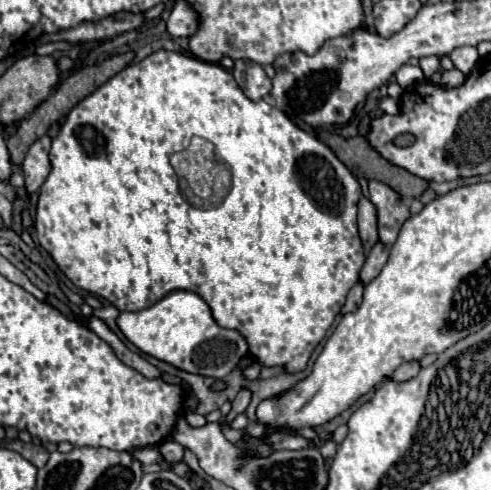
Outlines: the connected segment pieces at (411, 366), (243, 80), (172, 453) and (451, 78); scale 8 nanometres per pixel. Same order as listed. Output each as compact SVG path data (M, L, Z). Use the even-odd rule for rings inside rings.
M405 362L405 364L401 364L401 366L395 370L393 380L403 382L403 380L409 380L409 378L415 378L415 376L417 376L417 370L419 370L419 362Z
M235 60L233 76L243 94L249 100L261 100L267 98L271 92L271 80L265 74L263 66L251 60Z
M177 442L161 444L161 452L163 456L167 456L167 460L183 460L183 446Z
M457 68L441 70L441 84L443 86L459 86L459 84L463 84L463 80L465 80L465 74Z

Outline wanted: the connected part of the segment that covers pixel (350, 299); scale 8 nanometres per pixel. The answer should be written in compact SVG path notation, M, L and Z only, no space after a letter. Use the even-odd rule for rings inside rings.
M357 282L357 284L349 290L349 294L347 294L347 302L345 302L345 306L341 308L341 314L355 312L355 310L359 308L359 304L361 304L361 296L363 296L363 284Z

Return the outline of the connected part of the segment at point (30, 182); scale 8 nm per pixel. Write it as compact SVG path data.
M43 136L39 138L27 152L27 158L23 162L23 176L25 176L25 186L27 192L37 192L45 178L51 172L51 162L49 162L49 148L51 148L51 138Z

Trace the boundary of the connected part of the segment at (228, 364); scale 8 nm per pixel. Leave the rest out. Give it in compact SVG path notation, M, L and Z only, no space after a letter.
M187 290L171 292L157 304L139 312L121 312L117 316L117 326L141 352L189 374L225 378L247 354L247 342L243 336L235 330L219 328L203 298Z

